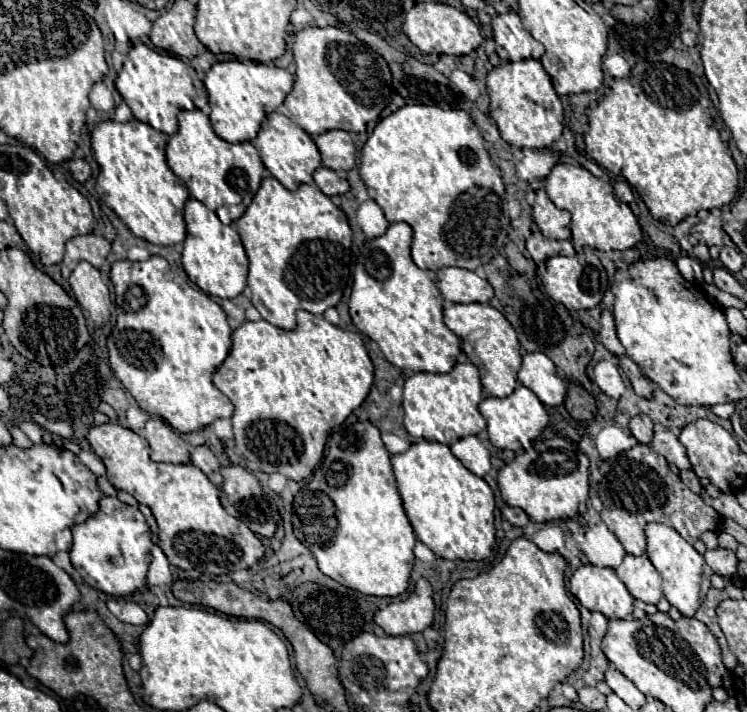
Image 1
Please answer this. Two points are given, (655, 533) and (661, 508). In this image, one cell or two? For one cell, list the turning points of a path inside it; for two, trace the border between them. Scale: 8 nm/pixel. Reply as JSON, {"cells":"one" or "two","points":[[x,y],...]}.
{"cells":"two","points":[[645,553],[647,548],[646,524],[652,522],[672,526],[686,542],[694,545]]}

